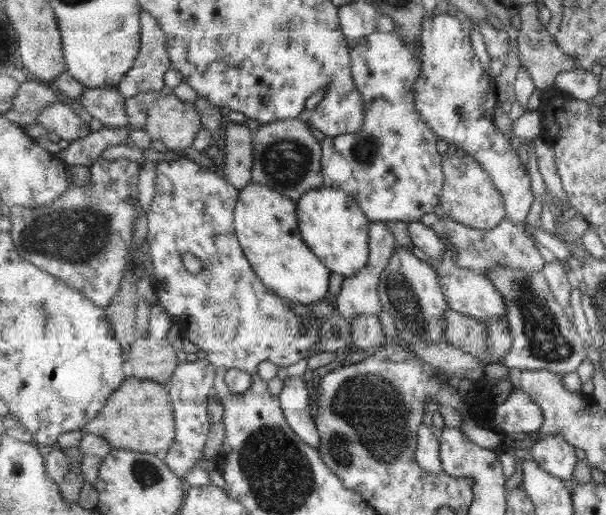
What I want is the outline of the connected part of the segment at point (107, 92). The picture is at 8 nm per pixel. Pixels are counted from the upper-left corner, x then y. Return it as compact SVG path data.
M116 87L86 89L78 100L92 118L106 127L127 127L126 98Z

